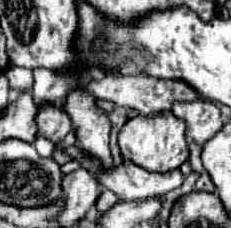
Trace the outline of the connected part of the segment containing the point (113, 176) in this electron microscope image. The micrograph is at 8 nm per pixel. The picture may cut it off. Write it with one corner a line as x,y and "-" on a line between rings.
76,145
64,147
64,153
78,161
84,169
88,169
104,189
110,189
120,195
122,201
158,197
180,187
184,181
178,169
168,173
150,173
134,163
112,165
112,171
100,171
100,167
96,167
96,163
92,163
92,159
88,159
88,155
84,155
84,151
80,151
80,147

